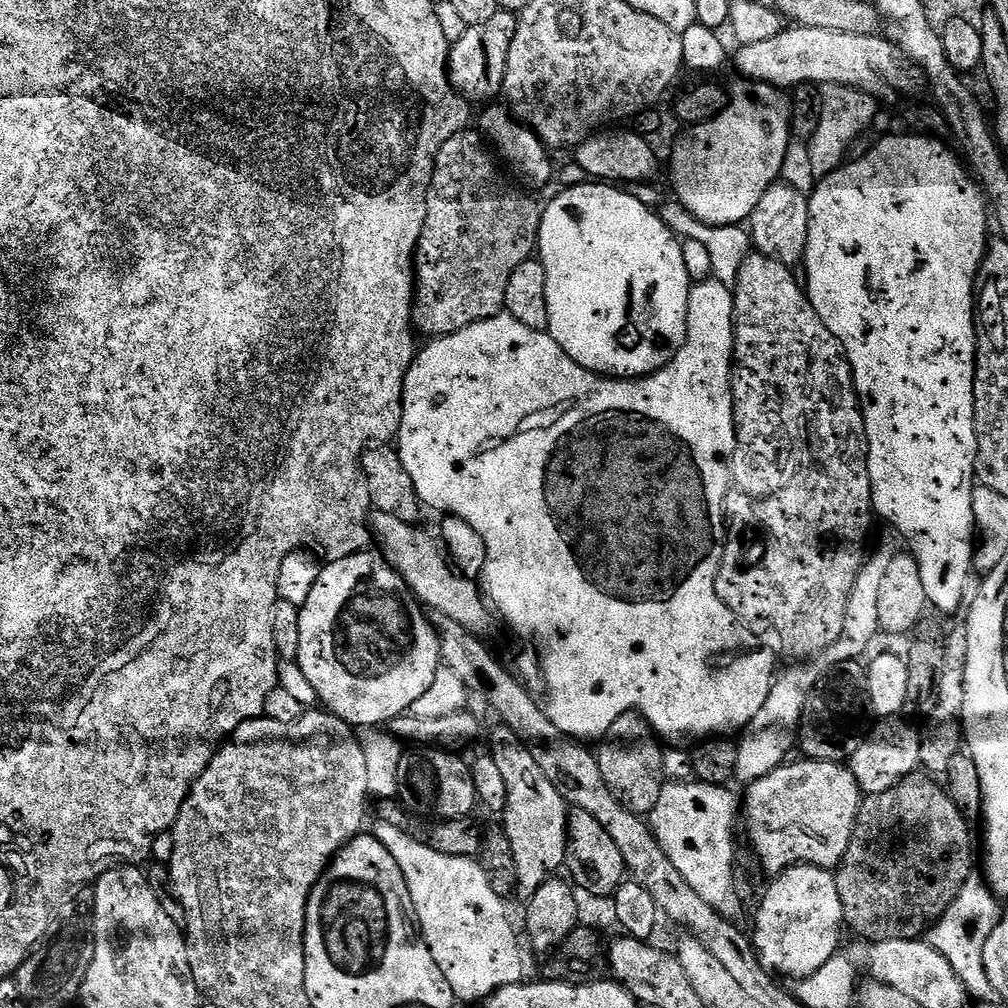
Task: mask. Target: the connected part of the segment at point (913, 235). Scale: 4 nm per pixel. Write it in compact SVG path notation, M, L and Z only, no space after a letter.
M917 134L918 136L892 136L885 135L877 139L870 149L869 153L862 157L861 160L849 159L844 167L839 168L837 172L831 172L830 175L823 177L812 189L808 196L808 233L806 234L806 250L802 261L802 269L808 275L808 284L806 280L806 291L808 301L814 306L818 318L834 334L834 338L840 342L841 348L844 349L844 355L848 357L848 364L852 367L852 380L856 384L856 394L860 397L860 409L864 414L864 425L866 426L866 438L868 439L868 477L872 487L872 507L875 515L880 516L908 543L907 551L918 562L918 570L922 570L922 586L926 590L926 598L929 605L940 612L956 612L960 608L960 603L964 600L964 591L968 588L968 575L973 575L972 553L976 542L976 523L974 522L974 506L972 505L972 490L977 483L976 478L976 455L978 454L978 434L976 433L976 423L974 422L974 378L976 377L976 321L978 319L978 304L974 299L974 281L977 279L980 263L984 261L984 249L988 246L990 239L990 208L986 203L986 196L982 191L981 185L974 179L973 173L962 163L961 157L956 156L942 144L939 139L933 138L927 134Z

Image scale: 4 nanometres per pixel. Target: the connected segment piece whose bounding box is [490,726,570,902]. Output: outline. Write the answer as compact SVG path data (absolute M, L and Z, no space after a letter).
M496 726L492 732L490 754L502 779L506 781L506 806L502 813L502 831L514 846L514 866L518 866L518 886L516 896L527 902L549 878L565 867L568 855L568 814L570 805L564 793L546 778L538 758L534 758L531 748L525 744L514 730Z

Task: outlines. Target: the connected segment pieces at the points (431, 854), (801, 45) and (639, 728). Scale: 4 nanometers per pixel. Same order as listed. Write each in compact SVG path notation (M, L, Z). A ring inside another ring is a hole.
M412 846L416 848L392 848L394 858L398 862L398 866L402 870L402 874L406 878L406 886L410 890L410 898L412 899L412 910L416 918L416 923L420 929L420 934L424 938L425 944L428 945L430 954L434 954L434 962L438 962L438 970L442 970L442 974L446 974L446 982L450 982L450 990L454 990L457 1001L468 1004L483 1002L489 996L500 988L505 988L511 984L519 984L525 979L524 976L524 956L520 953L520 944L516 941L516 932L512 929L512 920L508 917L508 912L504 909L505 901L498 894L494 894L494 890L490 886L490 882L484 873L484 867L480 864L479 859L471 856L451 856L450 854L442 854L438 850L427 846Z
M793 25L763 42L741 45L734 60L741 77L764 84L774 85L781 90L790 90L799 86L823 86L856 88L878 100L890 98L896 94L910 94L918 86L922 76L916 65L883 35L856 35L839 33L838 30L821 30L817 27Z
M627 712L622 714L610 726L610 730L599 741L600 748L595 749L598 770L602 770L602 778L606 786L637 816L647 817L654 810L658 802L658 794L662 794L666 783L664 775L664 753L665 749L660 748L661 737L652 731L647 720L638 712Z

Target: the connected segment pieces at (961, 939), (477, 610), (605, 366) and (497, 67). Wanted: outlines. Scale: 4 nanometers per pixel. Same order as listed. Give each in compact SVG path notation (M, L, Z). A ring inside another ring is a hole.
M973 874L966 886L954 898L954 902L942 914L942 918L937 920L926 933L926 943L950 966L954 966L954 974L962 982L962 986L968 991L969 997L973 1001L985 1000L988 1004L997 1003L996 991L994 986L990 986L990 978L986 978L986 962L982 962L982 954L986 950L986 938L994 934L994 926L998 926L1002 911L1001 901L992 893L991 888L979 875Z
M377 511L371 513L370 531L375 543L377 545L380 543L379 551L407 582L412 595L420 601L421 605L427 606L432 612L441 612L454 618L454 622L466 626L472 632L483 633L483 628L488 624L489 605L482 599L477 581L468 580L461 572L456 571L441 541L433 533L432 537L416 524L407 524L394 518L394 514Z
M587 182L559 191L560 194L541 211L537 253L546 270L548 335L558 342L558 346L562 346L562 350L566 350L570 358L574 358L574 362L578 362L578 366L586 370L596 372L599 376L639 378L651 376L659 368L666 367L686 342L688 296L692 293L692 284L686 274L680 238L662 222L655 209L650 210L638 197L620 189L604 182Z
M496 12L494 18L481 24L469 24L462 38L450 44L448 49L448 81L456 95L469 102L488 100L504 87L506 58L510 54L512 33L516 30L518 16L515 12Z

